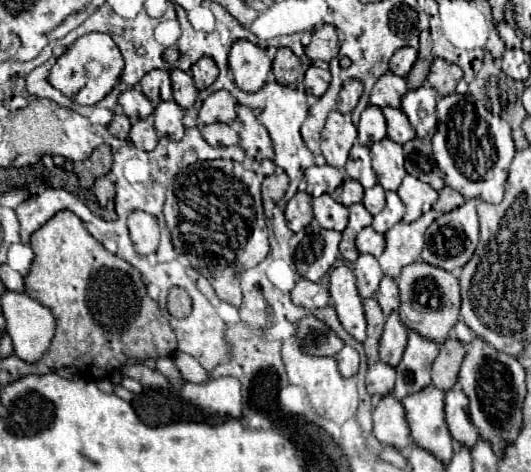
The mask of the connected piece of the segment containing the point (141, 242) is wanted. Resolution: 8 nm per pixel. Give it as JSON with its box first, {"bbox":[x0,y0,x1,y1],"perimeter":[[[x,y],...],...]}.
{"bbox":[129,210,159,256],"perimeter":[[[133,210],[129,214],[129,232],[131,232],[131,240],[135,244],[135,250],[143,256],[147,254],[155,254],[157,246],[159,246],[159,224],[157,218],[143,212],[143,210]]]}

